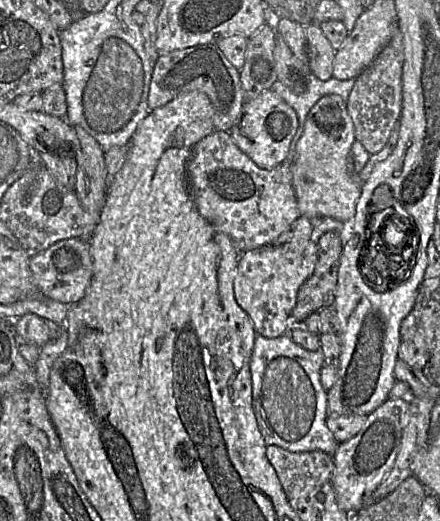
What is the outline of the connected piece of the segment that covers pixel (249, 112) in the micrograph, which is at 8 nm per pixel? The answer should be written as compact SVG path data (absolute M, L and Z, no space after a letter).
M272 89L256 98L246 101L242 111L229 133L234 143L257 166L273 169L287 162L290 143L298 128L296 112Z

